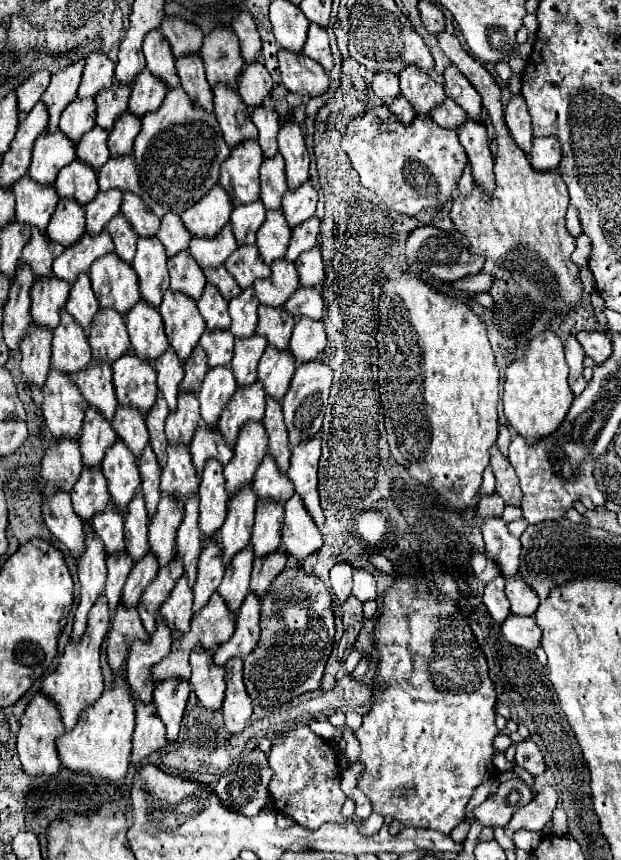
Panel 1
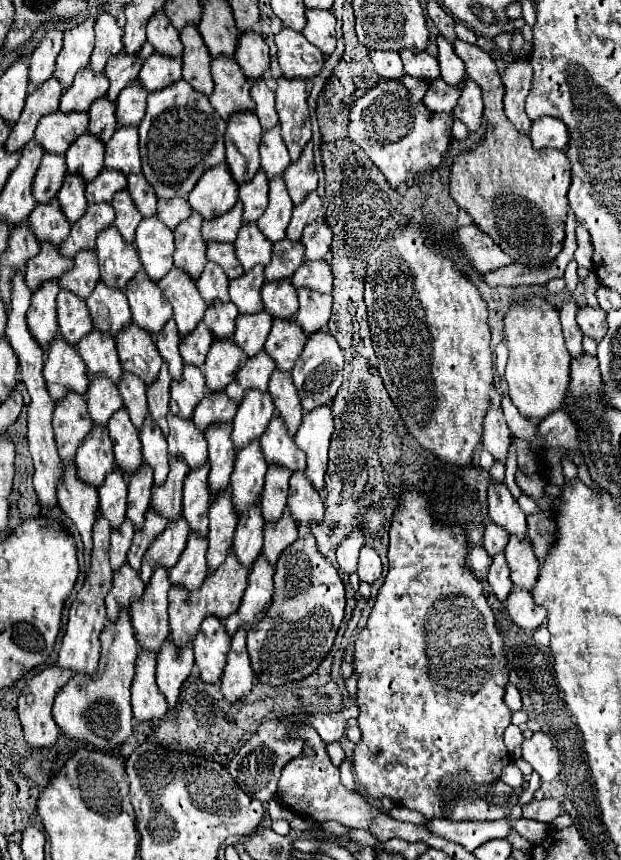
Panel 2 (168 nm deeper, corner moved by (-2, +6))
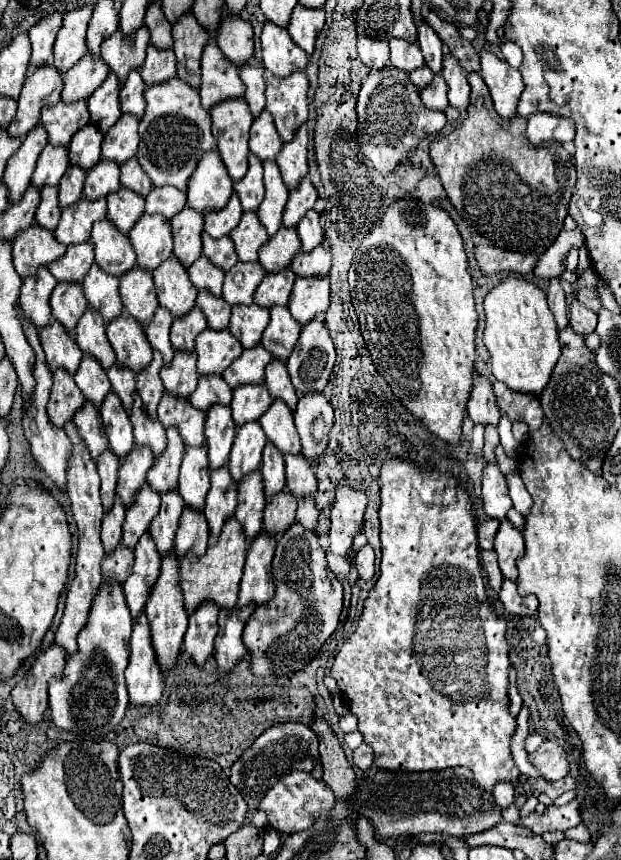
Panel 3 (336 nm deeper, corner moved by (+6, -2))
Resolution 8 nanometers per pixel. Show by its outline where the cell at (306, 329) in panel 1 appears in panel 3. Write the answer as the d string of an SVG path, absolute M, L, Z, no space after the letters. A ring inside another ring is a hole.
M329 277L295 279L293 295L289 299L289 311L301 325L307 325L309 319L321 315L321 311L327 311L329 303Z

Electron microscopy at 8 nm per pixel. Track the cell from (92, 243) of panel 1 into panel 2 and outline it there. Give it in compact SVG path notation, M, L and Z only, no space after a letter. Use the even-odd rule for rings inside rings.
M93 203L87 207L87 213L71 225L71 235L67 241L59 245L59 251L63 257L75 257L77 251L91 251L95 249L97 235L113 225L115 211L107 203Z

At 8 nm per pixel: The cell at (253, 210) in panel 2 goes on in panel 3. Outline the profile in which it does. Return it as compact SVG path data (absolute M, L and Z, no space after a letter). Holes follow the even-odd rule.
M249 153L249 171L247 171L247 175L243 179L239 179L233 187L239 193L239 199L241 199L245 211L253 211L261 205L261 199L265 195L263 165L259 163L259 159L253 153Z

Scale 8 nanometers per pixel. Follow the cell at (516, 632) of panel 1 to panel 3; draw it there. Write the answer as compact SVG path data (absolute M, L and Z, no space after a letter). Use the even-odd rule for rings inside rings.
M509 579L503 581L503 587L499 591L499 601L503 603L503 607L509 613L519 615L519 617L531 615L537 609L537 605L539 605L535 595L519 595L515 581L509 581Z

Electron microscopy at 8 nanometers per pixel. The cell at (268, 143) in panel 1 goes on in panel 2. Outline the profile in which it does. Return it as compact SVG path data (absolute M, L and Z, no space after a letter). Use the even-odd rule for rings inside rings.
M257 79L251 83L251 97L255 101L255 115L259 117L263 131L273 129L279 123L275 111L275 91L271 91L263 79Z

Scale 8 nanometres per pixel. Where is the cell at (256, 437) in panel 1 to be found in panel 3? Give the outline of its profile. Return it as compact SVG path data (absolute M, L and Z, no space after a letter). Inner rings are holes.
M249 383L249 387L235 387L231 411L237 427L249 421L257 421L273 403L265 383Z

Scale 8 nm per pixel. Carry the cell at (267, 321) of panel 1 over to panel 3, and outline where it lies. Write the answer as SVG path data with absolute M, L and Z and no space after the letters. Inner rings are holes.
M285 267L285 271L265 275L265 279L259 283L255 291L255 303L261 307L271 309L273 305L287 305L291 289L293 289L295 275L291 267Z

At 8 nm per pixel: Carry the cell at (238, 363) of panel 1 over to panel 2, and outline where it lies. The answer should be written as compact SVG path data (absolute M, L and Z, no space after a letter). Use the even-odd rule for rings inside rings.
M265 311L255 315L239 315L233 341L237 343L237 347L243 349L247 357L257 355L263 349L263 343L271 331L271 323L273 319Z

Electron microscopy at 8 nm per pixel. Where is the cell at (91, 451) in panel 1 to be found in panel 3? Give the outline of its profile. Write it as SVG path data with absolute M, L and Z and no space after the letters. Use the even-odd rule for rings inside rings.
M85 355L77 373L73 375L77 387L83 391L85 399L93 405L101 405L105 395L111 391L111 383L107 379L107 371L97 363L97 359Z

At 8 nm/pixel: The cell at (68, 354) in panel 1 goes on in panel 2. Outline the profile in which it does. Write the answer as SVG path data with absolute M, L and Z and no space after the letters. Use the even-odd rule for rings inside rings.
M65 289L57 295L57 323L61 339L65 339L71 347L75 347L93 329L85 301Z

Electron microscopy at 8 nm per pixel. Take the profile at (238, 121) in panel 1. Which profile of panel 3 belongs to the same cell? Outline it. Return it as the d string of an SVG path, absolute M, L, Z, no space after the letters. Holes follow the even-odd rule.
M209 39L209 43L203 49L199 91L201 91L201 105L207 111L219 101L243 97L245 93L239 69L221 53L215 39Z

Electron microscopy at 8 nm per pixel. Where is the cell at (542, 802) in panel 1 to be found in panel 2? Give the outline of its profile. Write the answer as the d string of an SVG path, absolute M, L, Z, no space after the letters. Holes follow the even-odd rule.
M545 797L541 801L531 801L523 805L523 817L533 819L533 821L551 823L561 813L563 813L563 807L555 797Z

